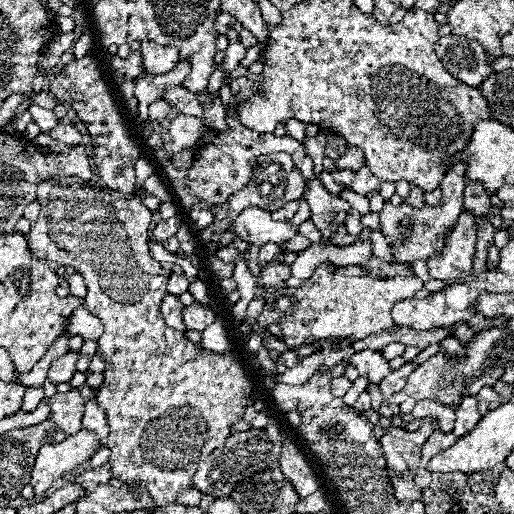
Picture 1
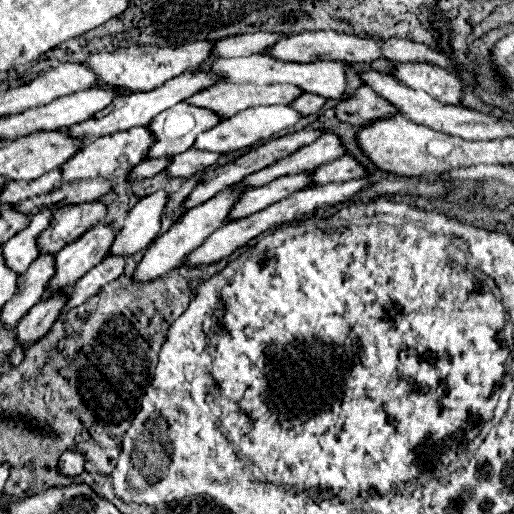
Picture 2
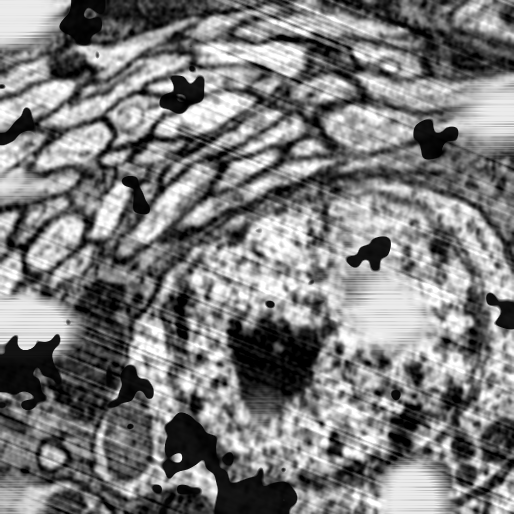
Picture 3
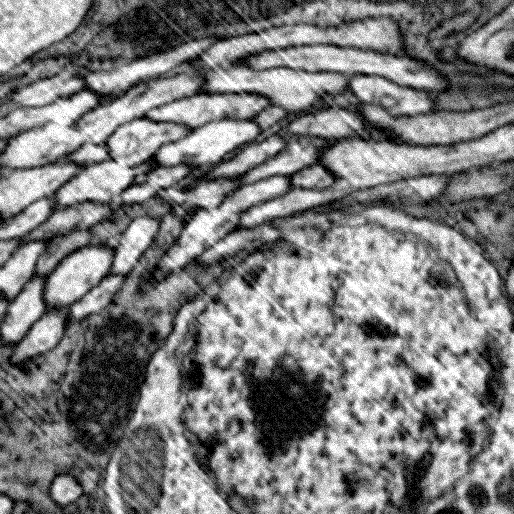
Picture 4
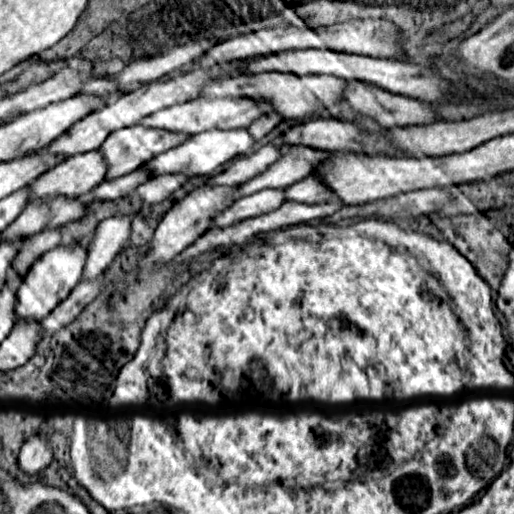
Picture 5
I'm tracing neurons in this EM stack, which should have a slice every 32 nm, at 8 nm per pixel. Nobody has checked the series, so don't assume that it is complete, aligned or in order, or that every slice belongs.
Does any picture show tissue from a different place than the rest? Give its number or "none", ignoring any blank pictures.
1

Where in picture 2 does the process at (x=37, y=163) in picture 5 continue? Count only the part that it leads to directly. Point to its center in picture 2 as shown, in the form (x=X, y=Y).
(x=26, y=159)

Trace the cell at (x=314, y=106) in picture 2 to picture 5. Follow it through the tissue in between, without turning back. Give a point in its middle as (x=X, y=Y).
(x=261, y=129)

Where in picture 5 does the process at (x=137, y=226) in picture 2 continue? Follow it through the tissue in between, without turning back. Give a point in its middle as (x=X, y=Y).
(x=113, y=235)

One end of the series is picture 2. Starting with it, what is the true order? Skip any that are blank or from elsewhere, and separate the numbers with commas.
2, 3, 4, 5

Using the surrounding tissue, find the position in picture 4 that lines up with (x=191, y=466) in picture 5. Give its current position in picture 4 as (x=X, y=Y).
(x=225, y=500)

